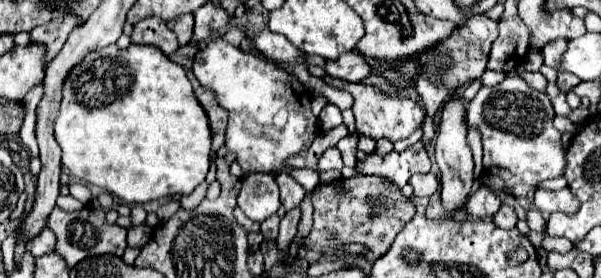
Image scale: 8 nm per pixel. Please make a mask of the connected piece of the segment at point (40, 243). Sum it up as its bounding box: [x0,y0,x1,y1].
[27,229,55,257]

